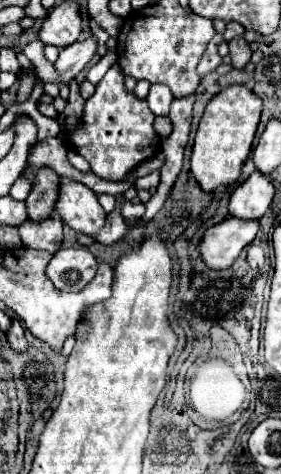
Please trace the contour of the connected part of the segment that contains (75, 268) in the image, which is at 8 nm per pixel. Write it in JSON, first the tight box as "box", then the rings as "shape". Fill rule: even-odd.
{"box":[46,247,96,291],"shape":[[[84,247],[58,249],[46,267],[46,275],[60,291],[82,291],[96,275],[96,259]]]}

